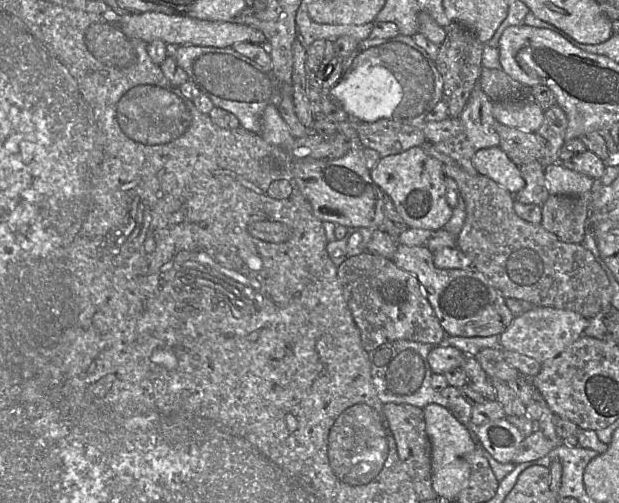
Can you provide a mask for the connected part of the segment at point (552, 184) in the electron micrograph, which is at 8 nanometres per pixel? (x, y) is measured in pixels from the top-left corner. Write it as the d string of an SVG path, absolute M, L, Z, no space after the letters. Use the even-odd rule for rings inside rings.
M560 162L545 166L545 179L550 195L580 196L593 186L594 179L570 170Z

